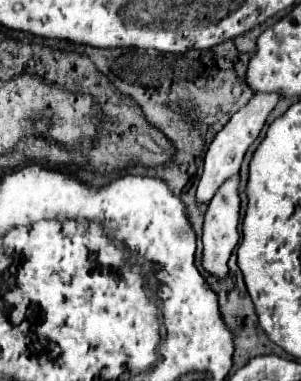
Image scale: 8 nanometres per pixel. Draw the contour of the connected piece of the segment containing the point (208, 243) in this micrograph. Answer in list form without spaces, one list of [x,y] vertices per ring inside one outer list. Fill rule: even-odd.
[[[238,175],[228,179],[214,199],[208,205],[206,219],[204,219],[204,233],[202,233],[202,267],[214,275],[216,279],[226,279],[228,277],[228,259],[232,249],[236,247],[240,235],[238,235],[238,215],[240,211],[240,197],[238,197]]]

